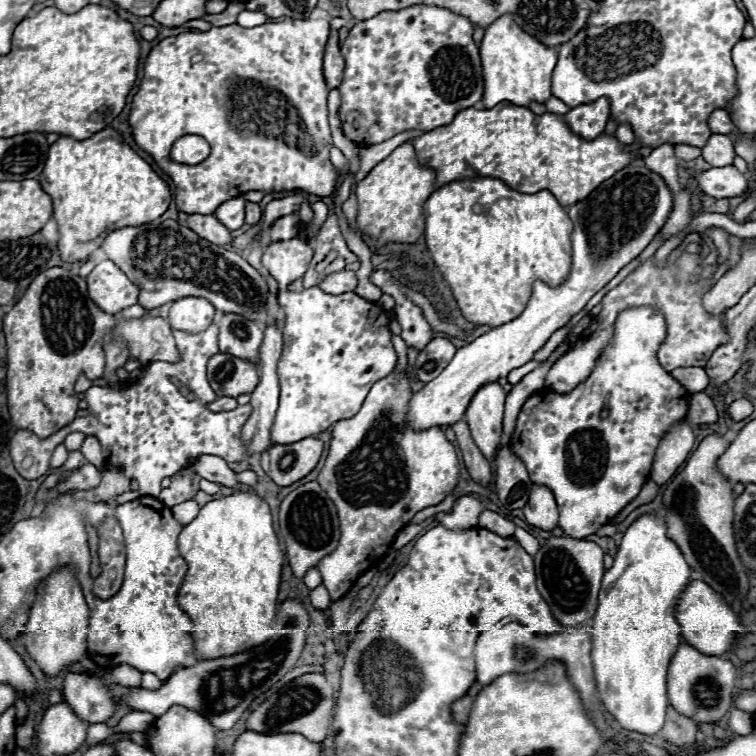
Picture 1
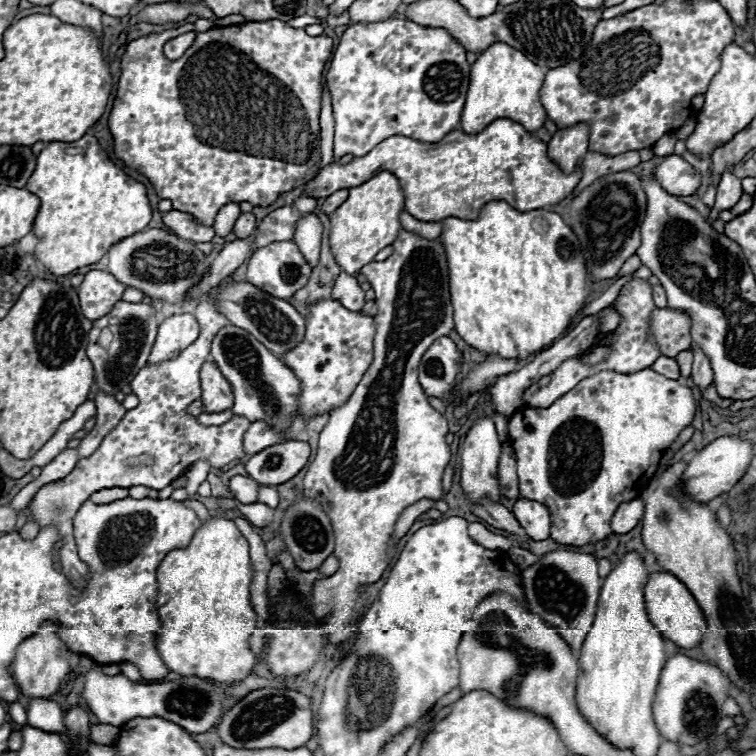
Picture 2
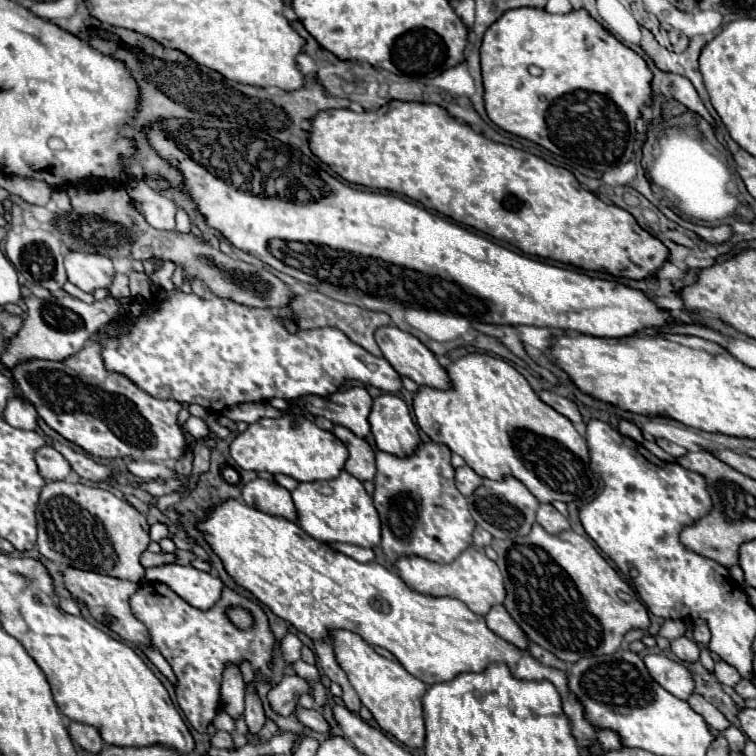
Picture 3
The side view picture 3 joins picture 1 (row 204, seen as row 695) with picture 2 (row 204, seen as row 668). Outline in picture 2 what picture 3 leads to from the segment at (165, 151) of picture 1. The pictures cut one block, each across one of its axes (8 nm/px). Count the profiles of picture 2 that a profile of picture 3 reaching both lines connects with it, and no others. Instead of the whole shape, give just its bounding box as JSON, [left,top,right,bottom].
[108,20,332,226]

